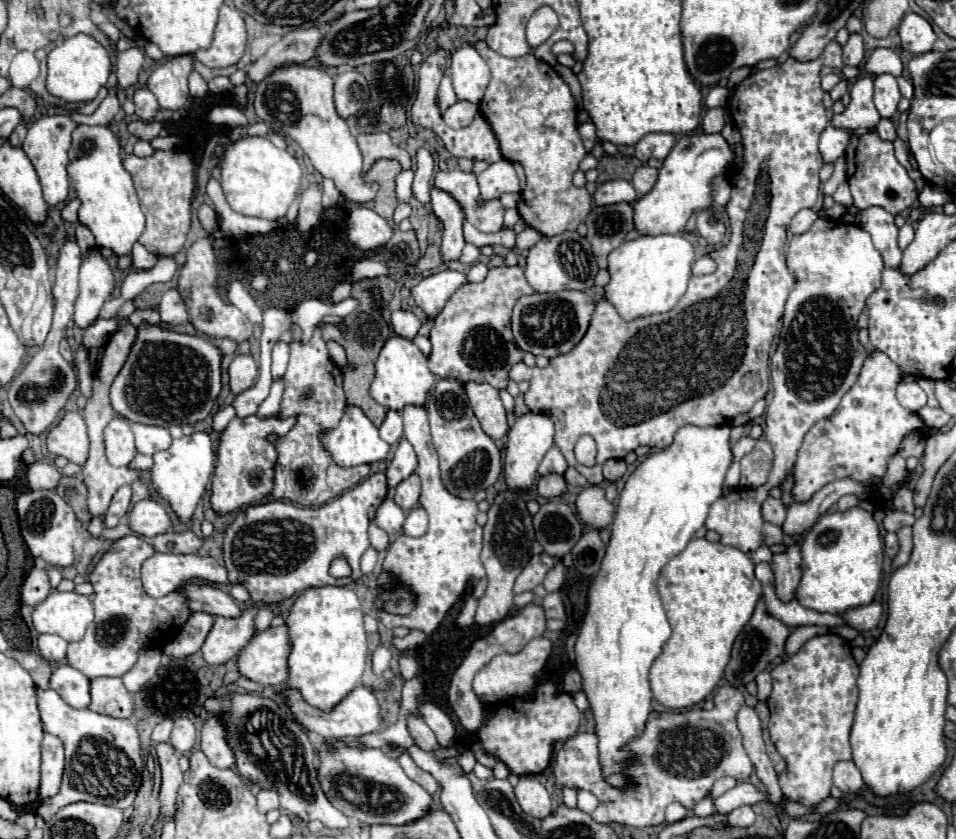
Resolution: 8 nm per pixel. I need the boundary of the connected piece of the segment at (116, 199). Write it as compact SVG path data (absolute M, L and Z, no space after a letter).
M78 125L72 133L68 175L82 203L78 211L80 223L92 231L96 247L110 249L118 257L118 269L130 269L132 245L144 233L144 213L132 187L132 177L122 167L120 141L116 139L116 135L108 127Z

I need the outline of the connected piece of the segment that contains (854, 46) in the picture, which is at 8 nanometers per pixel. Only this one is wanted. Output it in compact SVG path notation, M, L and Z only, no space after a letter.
M850 35L848 43L844 45L842 49L842 57L844 57L844 65L850 65L850 67L858 67L864 59L864 43L862 43L862 37L860 35Z

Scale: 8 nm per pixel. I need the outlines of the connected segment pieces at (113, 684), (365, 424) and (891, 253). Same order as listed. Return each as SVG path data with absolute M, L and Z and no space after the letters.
M104 677L94 679L90 685L90 711L102 713L108 717L132 717L134 715L134 703L132 695L126 691L122 679L118 677Z
M346 405L338 427L322 429L320 431L320 441L322 441L322 447L330 453L332 461L340 467L354 467L354 465L362 465L362 463L382 461L382 459L386 459L386 455L390 451L390 445L380 439L378 427L356 405Z
M868 207L856 215L860 227L864 227L884 257L886 267L898 267L902 259L902 249L898 247L898 227L894 215L882 207Z

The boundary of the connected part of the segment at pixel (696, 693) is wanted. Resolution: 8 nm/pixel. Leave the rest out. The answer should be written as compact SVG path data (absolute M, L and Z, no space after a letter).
M692 539L688 547L666 563L658 577L658 591L672 625L672 637L664 645L660 657L650 669L650 685L656 701L668 709L688 709L704 701L720 683L736 635L750 621L756 601L762 593L760 581L754 577L754 563L736 547L710 543L706 539Z

